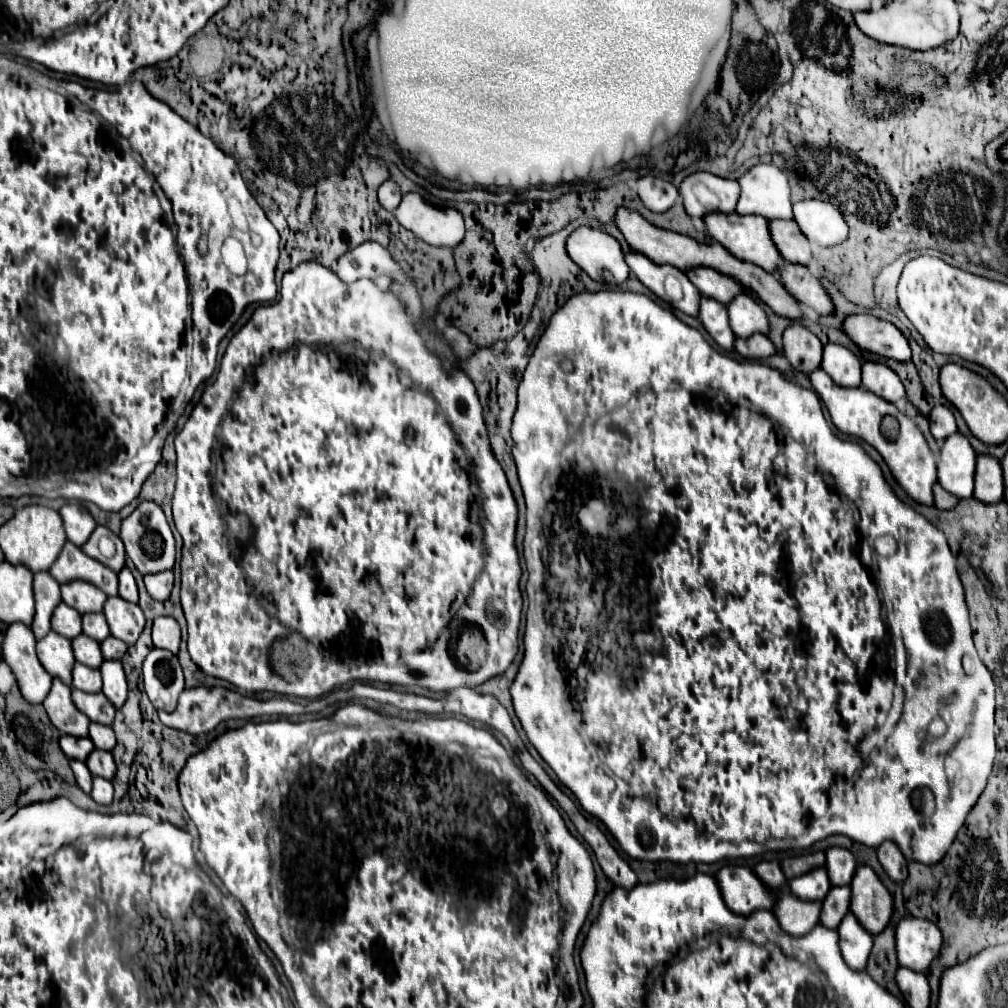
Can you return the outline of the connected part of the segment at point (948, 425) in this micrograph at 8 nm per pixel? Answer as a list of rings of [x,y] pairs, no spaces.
[[[936,404],[930,412],[930,428],[932,428],[932,434],[938,442],[948,438],[950,434],[954,434],[958,428],[956,428],[956,420],[954,420],[952,410],[944,404]]]

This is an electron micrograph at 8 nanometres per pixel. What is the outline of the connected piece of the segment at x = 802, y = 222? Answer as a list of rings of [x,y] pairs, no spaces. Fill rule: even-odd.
[[[802,200],[794,204],[794,220],[810,242],[836,246],[848,240],[850,228],[838,208],[824,200]]]

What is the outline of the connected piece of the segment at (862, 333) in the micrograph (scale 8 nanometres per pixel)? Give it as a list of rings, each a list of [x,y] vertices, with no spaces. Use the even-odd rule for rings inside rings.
[[[854,314],[846,318],[844,332],[862,350],[870,350],[900,362],[912,360],[912,350],[906,336],[888,320],[880,320],[870,314]]]

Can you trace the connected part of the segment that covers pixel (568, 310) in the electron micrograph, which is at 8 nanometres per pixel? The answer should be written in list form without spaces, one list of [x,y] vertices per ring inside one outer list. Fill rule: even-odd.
[[[600,290],[600,292],[580,292],[580,294],[574,294],[574,296],[572,296],[572,298],[570,298],[570,300],[568,300],[568,302],[566,302],[566,304],[564,304],[564,306],[562,306],[562,308],[560,308],[560,310],[558,310],[558,312],[556,312],[556,314],[554,314],[554,316],[552,316],[552,318],[550,318],[550,324],[548,324],[548,326],[546,326],[546,330],[544,330],[544,334],[542,334],[542,336],[540,336],[540,340],[538,340],[538,346],[536,346],[536,350],[534,350],[534,354],[532,354],[532,358],[530,358],[530,362],[528,362],[528,366],[526,366],[526,370],[524,370],[524,378],[522,378],[522,382],[520,382],[520,386],[518,386],[518,410],[516,410],[516,414],[514,414],[514,424],[512,424],[512,442],[514,442],[514,444],[512,444],[512,456],[514,456],[514,462],[516,462],[516,468],[518,468],[518,478],[520,478],[520,484],[522,484],[522,490],[524,490],[524,498],[525,498],[525,504],[526,504],[526,508],[527,508],[527,521],[526,521],[526,534],[525,534],[525,538],[524,538],[524,558],[525,558],[525,562],[526,562],[526,568],[528,568],[528,574],[530,574],[530,578],[528,578],[528,584],[526,584],[526,592],[528,592],[528,600],[530,600],[530,606],[528,606],[528,614],[526,614],[526,632],[524,632],[524,660],[522,660],[522,664],[520,664],[520,670],[518,670],[518,674],[516,674],[516,680],[514,680],[514,682],[512,682],[512,686],[510,686],[510,694],[512,694],[512,702],[514,702],[514,710],[516,710],[516,716],[518,716],[518,718],[520,718],[520,724],[522,724],[522,728],[524,728],[524,732],[526,732],[526,736],[528,736],[528,740],[530,740],[530,742],[532,742],[532,746],[534,746],[534,748],[536,748],[536,750],[538,750],[538,754],[540,754],[540,756],[542,756],[542,758],[544,758],[544,762],[546,762],[546,764],[548,764],[548,766],[550,766],[550,768],[552,768],[552,770],[554,770],[554,772],[556,772],[556,774],[558,774],[558,778],[560,778],[560,782],[562,782],[562,784],[564,784],[564,786],[566,786],[566,788],[570,788],[570,790],[572,790],[572,792],[574,792],[574,796],[576,796],[576,798],[578,798],[578,802],[580,802],[580,806],[581,806],[581,808],[582,808],[582,810],[584,810],[584,811],[585,811],[585,812],[586,812],[586,813],[587,813],[587,814],[592,814],[592,816],[596,816],[596,818],[600,818],[600,820],[602,820],[602,822],[604,822],[604,824],[606,824],[606,826],[608,826],[608,830],[610,830],[610,834],[612,834],[612,836],[614,836],[614,838],[616,838],[616,840],[618,840],[618,844],[620,844],[620,848],[622,848],[622,850],[624,850],[624,852],[626,852],[626,854],[628,854],[628,856],[632,856],[632,858],[638,858],[638,860],[650,860],[650,862],[658,862],[658,860],[670,860],[670,862],[678,862],[678,864],[688,864],[688,862],[706,862],[706,864],[712,864],[712,862],[718,862],[718,860],[728,860],[728,858],[740,858],[740,856],[754,856],[754,854],[762,854],[762,852],[764,852],[764,850],[766,850],[766,846],[764,846],[764,844],[766,844],[766,842],[768,842],[768,840],[784,840],[784,838],[798,838],[798,836],[802,836],[802,834],[804,834],[804,832],[806,832],[806,830],[808,830],[808,828],[812,828],[812,826],[816,826],[816,830],[818,830],[818,840],[822,840],[822,838],[826,838],[826,836],[832,836],[832,834],[844,834],[844,836],[850,836],[850,838],[852,838],[852,840],[856,840],[856,842],[862,842],[862,844],[866,844],[866,846],[874,846],[874,848],[878,848],[878,846],[880,846],[880,844],[882,844],[882,842],[884,842],[884,840],[892,840],[892,842],[896,842],[896,844],[898,844],[898,846],[900,846],[900,850],[902,850],[902,852],[904,852],[904,856],[906,856],[906,858],[908,858],[908,860],[916,860],[916,862],[922,862],[922,864],[936,864],[936,860],[942,860],[942,856],[944,856],[944,854],[946,854],[946,848],[950,848],[950,844],[952,844],[952,842],[954,842],[954,836],[956,836],[956,834],[958,834],[958,830],[960,830],[960,826],[962,826],[962,824],[964,824],[964,820],[966,820],[966,816],[968,816],[968,812],[970,812],[970,810],[972,810],[972,806],[974,806],[974,804],[976,804],[976,800],[978,800],[978,798],[980,798],[980,794],[982,794],[982,790],[984,790],[984,786],[986,786],[986,780],[988,780],[988,776],[990,776],[990,772],[992,772],[992,764],[994,764],[994,756],[996,756],[996,734],[994,734],[994,682],[992,682],[992,676],[990,676],[990,672],[988,672],[988,668],[986,668],[986,666],[984,666],[984,664],[982,664],[982,660],[980,660],[980,658],[978,658],[978,654],[976,654],[976,648],[974,648],[974,642],[972,642],[972,630],[970,630],[970,620],[968,620],[968,606],[966,606],[966,598],[964,598],[964,588],[962,588],[962,582],[960,582],[960,576],[958,576],[958,570],[956,570],[956,558],[954,558],[954,554],[952,554],[952,552],[950,552],[950,548],[948,548],[948,542],[946,542],[946,536],[944,536],[944,532],[942,532],[942,530],[938,530],[938,528],[936,528],[936,526],[934,526],[934,524],[932,524],[932,522],[928,522],[928,520],[926,520],[926,518],[924,518],[924,516],[922,516],[922,514],[918,514],[918,512],[916,512],[916,510],[914,510],[914,508],[912,508],[912,506],[910,506],[910,504],[906,504],[906,502],[902,502],[902,500],[900,500],[900,498],[898,498],[898,496],[896,496],[896,494],[894,494],[894,490],[892,490],[892,486],[890,486],[890,484],[888,484],[888,482],[886,482],[886,480],[884,480],[884,474],[882,474],[882,468],[880,468],[880,466],[878,466],[878,464],[876,464],[876,462],[874,462],[874,460],[872,460],[872,458],[870,458],[870,456],[868,456],[868,454],[866,454],[866,452],[864,452],[864,448],[862,448],[862,446],[860,446],[860,444],[854,444],[854,442],[842,442],[842,440],[840,440],[840,438],[838,438],[838,436],[836,436],[836,434],[834,434],[834,432],[832,432],[832,428],[830,428],[830,426],[828,426],[828,422],[826,422],[826,418],[824,418],[824,414],[822,414],[822,406],[820,406],[820,400],[818,400],[818,396],[816,396],[816,392],[812,392],[812,390],[806,390],[806,388],[802,388],[802,386],[798,386],[798,384],[794,384],[794,382],[788,382],[788,380],[786,380],[786,378],[784,378],[784,376],[782,376],[782,374],[780,374],[780,372],[778,372],[778,370],[772,370],[772,368],[771,368],[771,367],[769,367],[769,366],[767,366],[767,365],[766,365],[766,364],[764,364],[764,363],[761,363],[761,362],[757,362],[757,361],[751,361],[751,362],[744,362],[744,363],[741,363],[741,362],[739,362],[739,361],[736,361],[736,360],[732,360],[732,358],[730,358],[730,356],[724,356],[724,354],[722,354],[722,352],[716,352],[716,350],[714,350],[714,348],[712,348],[712,346],[710,346],[710,344],[708,344],[708,342],[706,342],[706,340],[704,340],[704,336],[702,336],[702,334],[700,334],[700,332],[698,332],[698,330],[696,330],[696,328],[692,328],[692,326],[688,326],[688,324],[684,324],[684,322],[682,322],[682,320],[678,320],[678,318],[676,318],[676,316],[674,316],[674,314],[672,314],[672,312],[670,312],[670,310],[666,310],[666,308],[662,308],[662,306],[660,306],[660,304],[656,304],[656,302],[654,302],[654,300],[650,300],[650,298],[648,298],[648,296],[644,296],[644,294],[634,294],[634,292],[614,292],[614,290]],[[571,464],[584,464],[584,465],[585,465],[585,467],[584,467],[584,469],[582,469],[582,478],[580,478],[580,472],[576,472],[576,469],[574,469],[574,467],[573,467],[573,465],[571,465]],[[590,500],[600,500],[600,502],[602,502],[602,504],[604,504],[604,506],[606,506],[606,508],[608,508],[608,512],[610,512],[610,518],[608,518],[608,530],[606,530],[606,532],[616,532],[616,528],[612,528],[612,512],[626,512],[626,548],[622,548],[622,536],[602,536],[602,532],[594,532],[594,534],[590,534],[590,532],[588,532],[588,530],[584,530],[584,528],[582,528],[582,524],[580,524],[580,518],[578,518],[578,512],[580,512],[580,508],[584,508],[584,506],[586,506],[586,504],[588,504],[588,502],[590,502]],[[850,500],[852,500],[852,502],[854,502],[854,504],[856,504],[856,508],[858,508],[858,512],[860,512],[860,528],[858,528],[858,518],[856,518],[856,508],[854,508],[854,506],[852,506],[852,502],[850,502]],[[544,510],[546,510],[546,544],[542,544],[542,536],[540,536],[540,534],[541,534],[541,532],[542,532],[542,514],[544,514]],[[889,536],[890,536],[890,554],[884,554],[884,553],[886,553],[886,552],[887,552],[887,545],[886,545],[886,546],[885,546],[885,549],[884,549],[884,547],[883,547],[883,548],[881,548],[881,547],[880,547],[880,548],[879,548],[879,552],[875,552],[875,551],[874,551],[874,550],[873,550],[873,547],[874,547],[874,544],[875,544],[875,542],[876,542],[876,541],[878,541],[878,540],[877,540],[877,539],[878,539],[878,538],[879,538],[879,544],[881,544],[881,542],[883,542],[883,543],[884,543],[884,541],[885,541],[885,542],[886,542],[886,544],[887,544],[887,540],[888,540],[888,537],[889,537]],[[872,564],[876,564],[876,565],[877,565],[877,571],[876,571],[876,578],[875,578],[875,579],[874,579],[874,576],[872,576]],[[534,576],[542,576],[542,582],[536,582],[536,580],[534,580]],[[546,624],[548,624],[548,626],[550,626],[550,628],[552,628],[552,632],[554,632],[554,654],[552,654],[552,648],[550,648],[550,646],[548,646],[548,644],[546,644]],[[964,654],[970,654],[970,658],[972,658],[972,660],[974,660],[974,666],[972,666],[972,670],[974,670],[974,672],[972,672],[972,674],[966,674],[966,672],[964,672],[964,670],[962,670],[962,656],[964,656]],[[572,670],[574,670],[574,672],[576,672],[576,674],[578,674],[578,676],[580,676],[580,678],[582,678],[582,680],[584,680],[584,692],[582,692],[582,702],[580,702],[580,712],[578,712],[578,710],[576,710],[576,708],[574,708],[574,706],[572,706],[572,704],[570,704],[570,692],[572,692]],[[934,718],[944,718],[944,720],[946,720],[946,724],[948,724],[948,732],[946,732],[946,736],[942,736],[942,738],[932,738],[932,736],[928,736],[928,724],[930,724],[930,722],[932,722],[932,720],[934,720]],[[876,730],[878,730],[878,734],[879,734],[879,736],[880,736],[880,739],[881,739],[881,741],[882,741],[882,743],[881,743],[881,744],[882,744],[882,745],[881,745],[881,746],[880,746],[880,747],[879,747],[879,750],[872,750],[872,752],[870,752],[870,754],[866,754],[866,756],[864,756],[864,754],[862,754],[862,742],[864,742],[864,740],[866,740],[866,736],[870,736],[870,734],[872,734],[872,732],[876,732]],[[952,748],[956,748],[956,760],[958,760],[958,762],[960,762],[960,770],[958,770],[958,772],[956,772],[956,778],[954,778],[954,780],[948,780],[948,774],[946,774],[946,768],[944,768],[944,758],[946,758],[946,756],[948,756],[948,752],[952,752]],[[916,788],[930,788],[930,790],[932,790],[932,794],[934,794],[934,800],[936,800],[936,808],[934,808],[934,812],[932,812],[932,814],[930,814],[930,816],[922,816],[922,814],[920,814],[920,812],[918,812],[918,810],[916,810],[916,808],[914,808],[914,806],[912,806],[912,802],[910,802],[910,796],[912,796],[912,792],[914,792],[914,790],[916,790]]]

